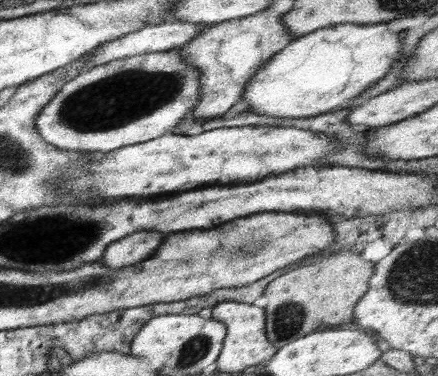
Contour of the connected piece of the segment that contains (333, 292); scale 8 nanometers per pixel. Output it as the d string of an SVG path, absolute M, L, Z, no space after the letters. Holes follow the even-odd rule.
M344 250L274 279L263 294L268 298L265 308L268 342L278 350L292 343L292 339L300 339L316 329L353 325L354 309L368 292L374 270L374 262L364 260L358 252ZM296 299L300 309L296 309Z

